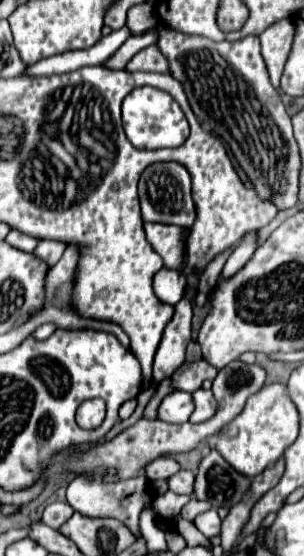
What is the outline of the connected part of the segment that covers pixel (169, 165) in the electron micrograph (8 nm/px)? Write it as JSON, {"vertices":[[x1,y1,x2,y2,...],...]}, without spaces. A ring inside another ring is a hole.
{"vertices":[[156,162,148,166,138,182,138,196,142,206,142,220,144,222,162,222,162,224,176,224,190,228,196,218,196,210,190,198,192,178,184,166,178,162],[160,206,160,210,158,210]]}

